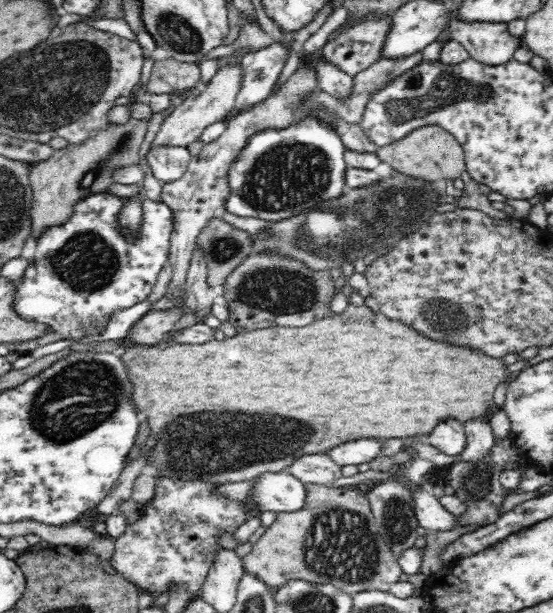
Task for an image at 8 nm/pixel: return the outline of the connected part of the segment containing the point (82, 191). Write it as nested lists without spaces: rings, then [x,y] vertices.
[[[129,117],[127,122],[123,124],[107,123],[105,126],[93,131],[84,141],[78,143],[67,143],[63,148],[54,150],[53,154],[45,160],[34,162],[31,164],[31,187],[33,187],[33,204],[31,204],[31,217],[33,222],[33,232],[31,236],[38,236],[49,227],[59,226],[63,222],[67,222],[73,214],[73,208],[79,199],[86,196],[103,192],[115,184],[113,174],[115,170],[123,168],[123,166],[137,165],[139,157],[137,152],[145,140],[149,128],[149,119],[139,119]]]

